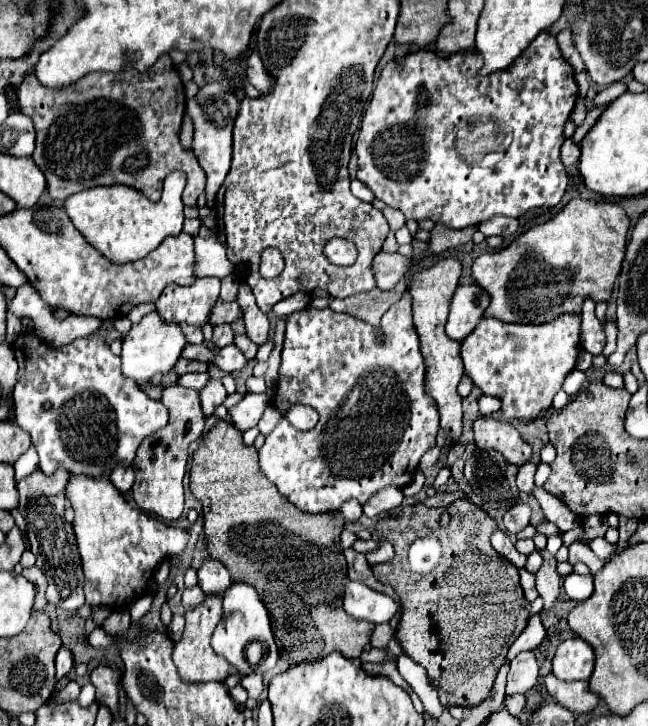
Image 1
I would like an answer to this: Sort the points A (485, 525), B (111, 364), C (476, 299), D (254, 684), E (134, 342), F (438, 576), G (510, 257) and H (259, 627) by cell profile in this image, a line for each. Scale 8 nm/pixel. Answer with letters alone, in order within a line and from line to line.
A F
B
C
D
E
G
H

